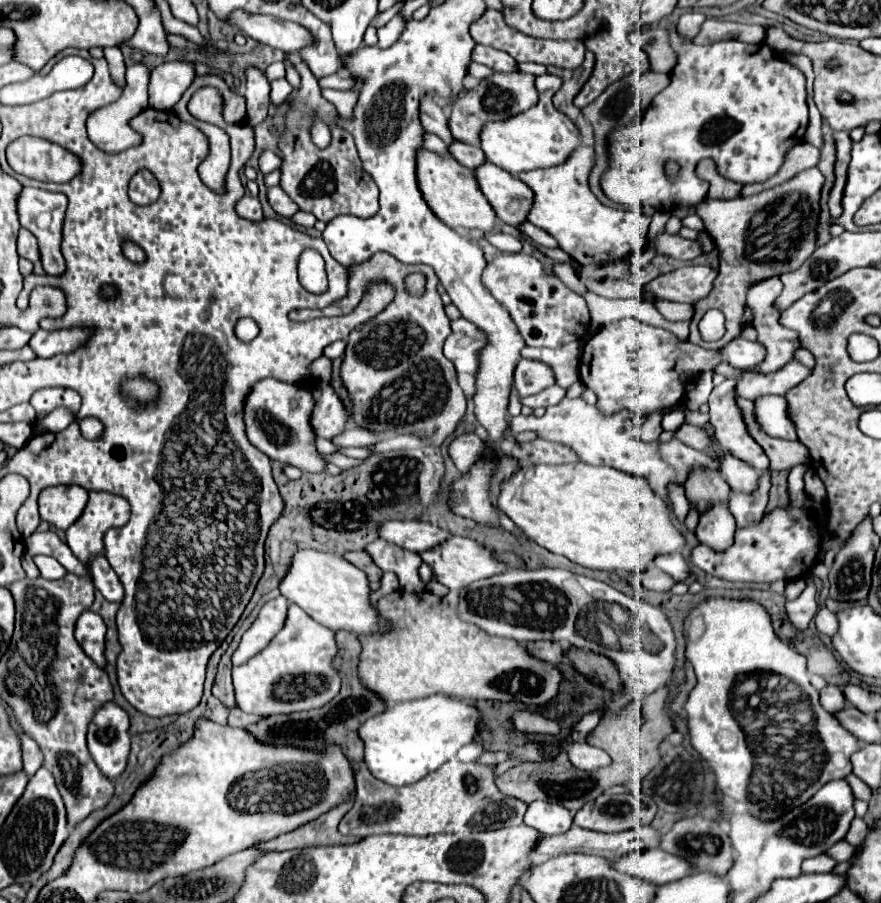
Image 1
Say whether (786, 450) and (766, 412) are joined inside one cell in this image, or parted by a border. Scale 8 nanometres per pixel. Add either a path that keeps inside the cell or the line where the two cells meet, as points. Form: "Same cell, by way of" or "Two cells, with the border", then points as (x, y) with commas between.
Two cells, with the border (754, 402), (756, 404), (757, 420), (759, 421), (761, 428), (767, 434), (770, 434), (771, 436), (777, 438), (792, 441), (798, 439)

